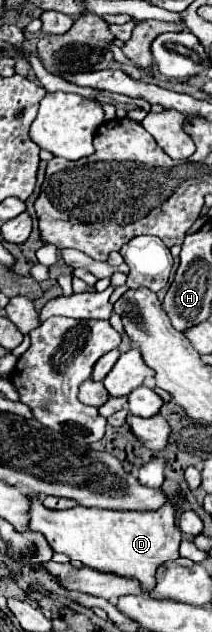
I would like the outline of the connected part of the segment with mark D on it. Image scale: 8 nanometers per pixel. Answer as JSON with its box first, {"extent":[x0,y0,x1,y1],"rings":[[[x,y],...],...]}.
{"extent":[29,491,185,589],"rings":[[[185,491],[167,495],[167,501],[157,511],[111,511],[95,507],[73,507],[67,511],[45,509],[37,495],[29,499],[29,531],[43,533],[51,549],[65,553],[69,559],[77,559],[83,565],[97,571],[111,571],[123,577],[135,577],[143,583],[143,589],[155,585],[155,569],[169,559],[179,557],[181,531],[175,529],[175,511],[185,507]]]}

